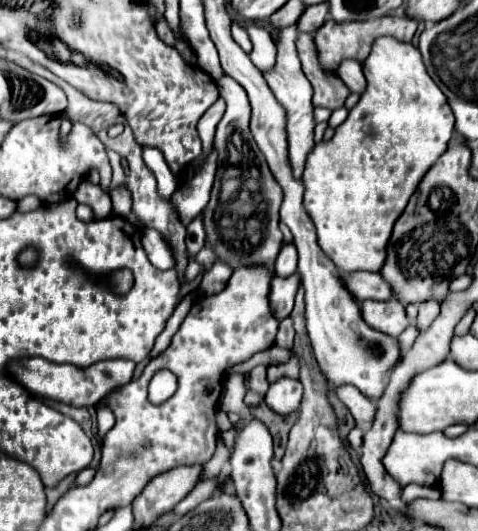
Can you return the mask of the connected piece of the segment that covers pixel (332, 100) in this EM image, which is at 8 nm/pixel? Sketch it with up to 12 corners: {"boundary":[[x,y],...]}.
{"boundary":[[303,33],[303,73],[313,85],[313,105],[339,109],[349,89],[335,75],[321,71],[315,45]]}

